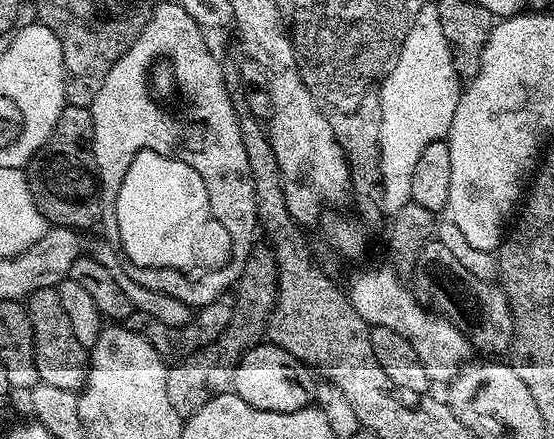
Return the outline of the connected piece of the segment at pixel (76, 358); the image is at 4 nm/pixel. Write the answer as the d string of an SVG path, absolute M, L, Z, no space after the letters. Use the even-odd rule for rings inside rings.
M57 290L35 291L27 298L27 308L33 328L38 378L51 387L63 387L74 391L84 389L85 380L89 377L91 353L83 347L83 343L79 343L79 339L75 339L75 331L71 331L71 323L63 311L63 303L59 303Z

